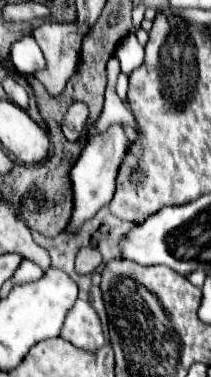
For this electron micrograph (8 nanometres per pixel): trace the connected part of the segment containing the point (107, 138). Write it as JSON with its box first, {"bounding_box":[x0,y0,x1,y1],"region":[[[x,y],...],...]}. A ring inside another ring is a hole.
{"bounding_box":[66,124,130,231],"region":[[[112,124],[106,131],[102,133],[88,133],[88,143],[80,155],[80,159],[76,161],[76,165],[70,171],[70,179],[72,179],[72,189],[74,189],[74,199],[76,199],[76,209],[72,213],[72,221],[68,225],[66,231],[74,231],[78,229],[84,221],[88,221],[90,217],[94,217],[94,213],[108,205],[114,191],[116,191],[116,177],[118,177],[118,169],[128,153],[130,141],[122,129],[120,124]]]}

